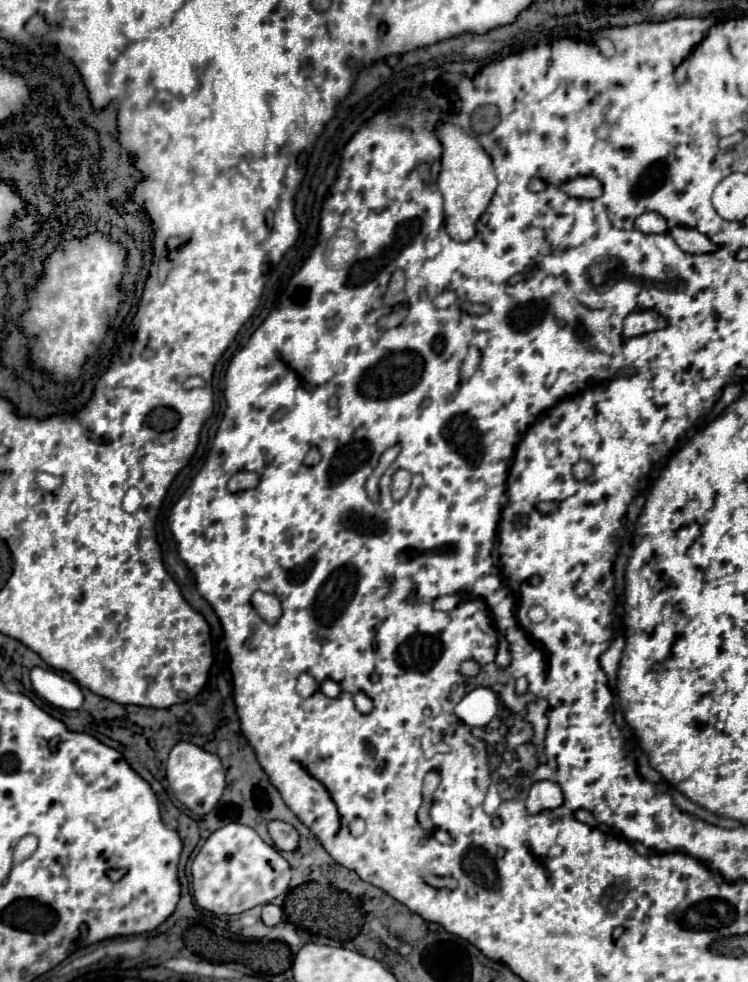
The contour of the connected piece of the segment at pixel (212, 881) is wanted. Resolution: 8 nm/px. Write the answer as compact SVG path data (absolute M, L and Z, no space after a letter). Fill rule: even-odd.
M229 823L209 835L191 863L195 903L215 915L243 913L255 905L265 905L287 891L291 867L277 849L263 843L247 825Z

